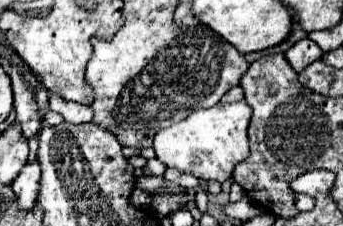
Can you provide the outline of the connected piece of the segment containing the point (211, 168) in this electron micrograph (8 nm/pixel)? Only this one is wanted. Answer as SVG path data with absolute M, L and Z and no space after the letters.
M245 101L237 103L217 103L209 109L197 109L187 119L159 129L155 135L155 155L167 167L175 167L181 173L189 173L197 179L225 181L231 177L233 167L247 159L249 141L247 125L251 119L251 107Z

